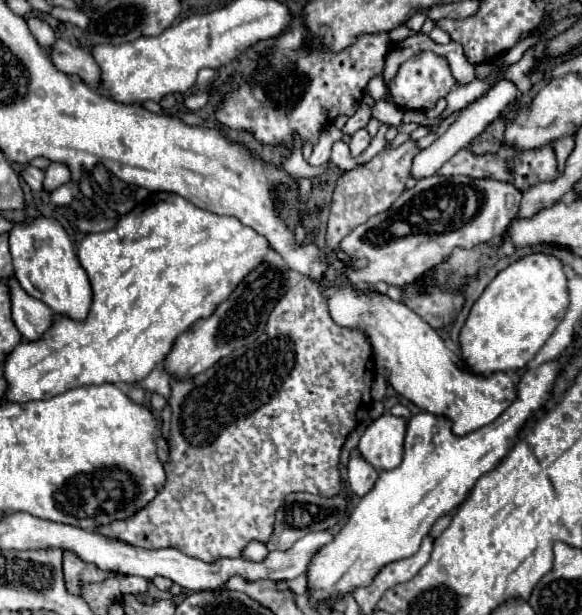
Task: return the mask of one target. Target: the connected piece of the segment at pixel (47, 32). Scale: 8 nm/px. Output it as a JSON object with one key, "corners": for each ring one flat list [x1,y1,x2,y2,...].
{"corners":[[27,17,27,25,29,25,29,29,31,29,31,33,33,33,33,37,39,41,39,45,43,47,43,51,45,53,51,53,51,49,53,49,53,45,55,45,55,33,53,33,53,29,43,21,43,19,39,19,39,17]]}

